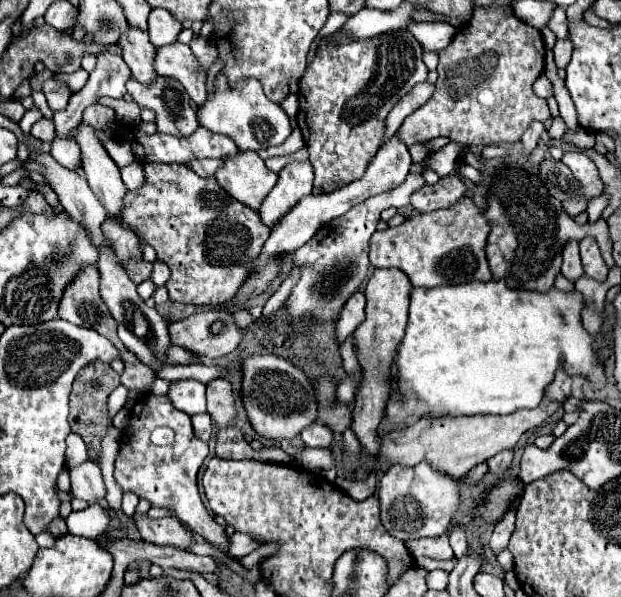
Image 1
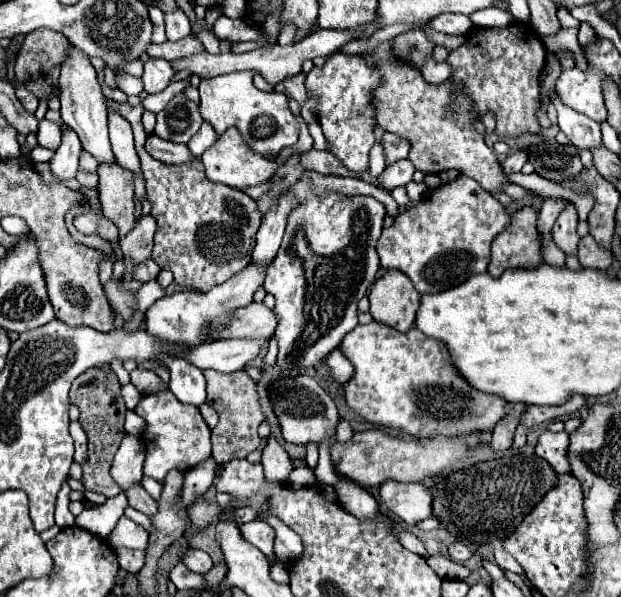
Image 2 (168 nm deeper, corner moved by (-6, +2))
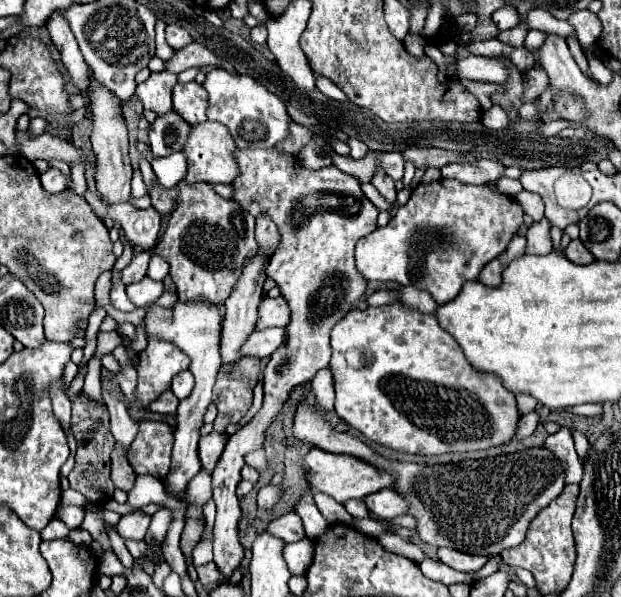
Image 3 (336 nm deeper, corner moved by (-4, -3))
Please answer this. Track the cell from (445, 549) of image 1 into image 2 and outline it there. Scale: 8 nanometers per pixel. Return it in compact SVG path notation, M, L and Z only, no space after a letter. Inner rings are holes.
M451 543L451 545L449 545L449 557L451 557L453 561L463 563L463 561L467 561L471 555L473 555L473 553L471 553L471 549L469 549L465 543Z

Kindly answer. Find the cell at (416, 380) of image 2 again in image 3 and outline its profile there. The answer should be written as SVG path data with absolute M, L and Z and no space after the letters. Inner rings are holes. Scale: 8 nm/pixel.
M405 304L349 310L331 330L333 356L329 368L335 382L337 416L371 442L407 454L469 452L503 446L513 440L521 418L513 392L495 374L475 370L455 338L445 332L435 314L423 314Z

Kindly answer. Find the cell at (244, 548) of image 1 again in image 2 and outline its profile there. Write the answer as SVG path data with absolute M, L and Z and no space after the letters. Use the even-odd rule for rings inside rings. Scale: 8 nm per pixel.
M249 521L239 525L239 531L243 535L243 539L247 539L251 545L255 545L259 551L265 553L265 557L269 559L269 563L273 563L273 529L269 523L265 521Z

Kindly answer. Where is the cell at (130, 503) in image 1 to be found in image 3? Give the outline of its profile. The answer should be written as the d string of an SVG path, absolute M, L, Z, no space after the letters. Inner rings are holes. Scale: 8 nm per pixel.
M115 380L103 384L105 404L107 404L107 410L109 410L109 418L111 418L111 432L113 432L113 438L115 438L119 444L123 444L125 450L129 450L129 444L133 442L139 424L127 414L127 408L125 408L125 404L115 396L115 390L119 390Z

